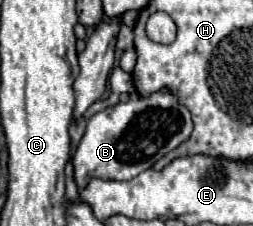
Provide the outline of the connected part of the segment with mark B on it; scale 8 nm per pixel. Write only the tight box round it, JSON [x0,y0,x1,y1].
[73,88,191,188]

